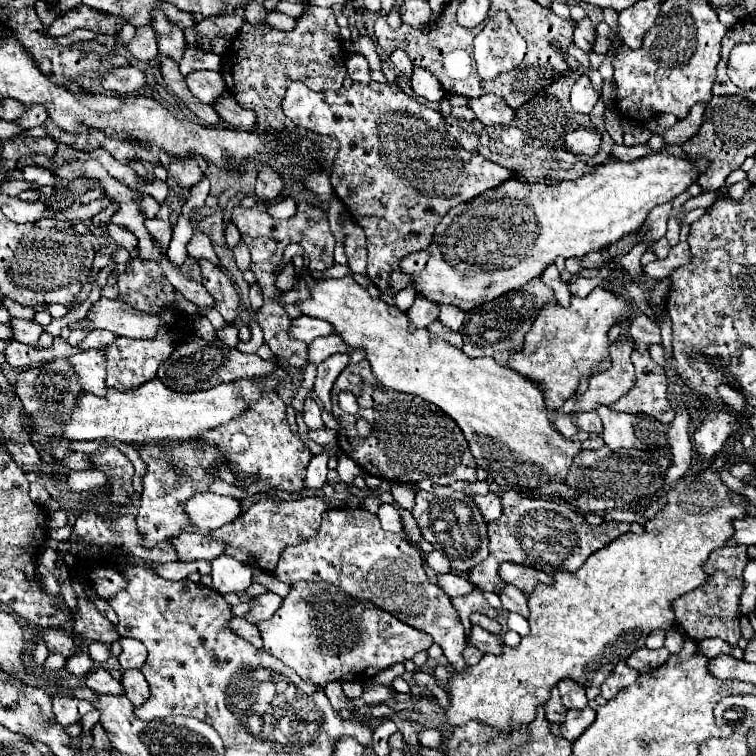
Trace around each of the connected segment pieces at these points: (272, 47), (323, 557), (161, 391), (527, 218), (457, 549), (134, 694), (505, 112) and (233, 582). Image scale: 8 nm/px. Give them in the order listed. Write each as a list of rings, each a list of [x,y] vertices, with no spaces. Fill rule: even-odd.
[[[307,6],[307,14],[297,18],[297,26],[291,32],[281,32],[269,28],[267,24],[245,22],[223,54],[221,74],[225,76],[227,90],[235,96],[239,106],[257,114],[255,126],[259,130],[283,132],[287,116],[281,110],[281,100],[287,86],[293,80],[305,80],[305,86],[315,92],[339,90],[343,86],[343,78],[347,76],[343,66],[345,58],[347,54],[341,44],[333,10]]]
[[[363,508],[327,510],[315,538],[283,550],[275,574],[285,584],[297,580],[327,582],[339,586],[357,600],[369,600],[401,622],[427,632],[433,642],[441,646],[445,658],[453,662],[457,672],[467,668],[461,666],[461,652],[465,650],[467,640],[449,596],[423,572],[419,550],[401,536],[385,532],[379,518]]]
[[[153,378],[139,386],[137,390],[117,390],[107,388],[107,396],[81,394],[75,402],[75,410],[71,420],[59,432],[59,438],[65,440],[119,440],[127,444],[141,442],[161,442],[161,440],[191,440],[211,430],[211,426],[225,424],[233,420],[237,414],[245,412],[249,402],[261,398],[265,390],[277,390],[279,382],[275,378],[261,378],[261,386],[255,386],[251,380],[237,380],[229,384],[221,384],[217,388],[205,392],[173,392],[163,386],[161,380]]]
[[[659,152],[635,162],[609,160],[607,164],[597,166],[591,174],[585,174],[573,182],[561,182],[559,186],[529,184],[511,178],[469,202],[453,206],[435,226],[431,246],[405,256],[401,260],[401,272],[411,276],[419,296],[439,306],[451,304],[463,312],[469,312],[475,306],[491,302],[511,290],[519,290],[529,280],[539,278],[557,256],[581,258],[587,252],[603,250],[625,234],[639,230],[655,206],[671,202],[675,196],[685,192],[705,166],[705,158],[697,168],[691,158],[685,160]]]
[[[439,486],[433,492],[419,490],[415,496],[415,506],[411,510],[421,536],[433,544],[435,550],[443,552],[451,562],[451,568],[459,574],[467,574],[473,566],[483,562],[489,554],[487,524],[481,520],[481,512],[473,506],[473,498],[453,492],[449,486]]]
[[[129,670],[129,672],[123,672],[123,688],[125,688],[125,696],[133,702],[135,708],[139,708],[143,702],[147,702],[147,698],[151,696],[149,692],[149,686],[147,686],[147,680],[143,678],[141,670]]]
[[[485,94],[469,100],[469,108],[485,126],[509,126],[517,114],[507,102],[503,102],[495,94]]]
[[[217,556],[211,562],[211,576],[213,576],[213,590],[219,594],[227,592],[243,592],[251,586],[251,568],[235,558],[229,556]]]

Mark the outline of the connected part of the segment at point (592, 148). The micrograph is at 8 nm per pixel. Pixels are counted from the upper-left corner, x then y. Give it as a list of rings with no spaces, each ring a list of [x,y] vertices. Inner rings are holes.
[[[577,128],[565,136],[571,154],[585,160],[599,152],[601,148],[601,134],[595,128]]]

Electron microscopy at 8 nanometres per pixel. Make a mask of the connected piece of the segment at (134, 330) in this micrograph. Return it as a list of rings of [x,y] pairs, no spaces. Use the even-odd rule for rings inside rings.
[[[99,298],[87,312],[85,320],[71,322],[71,330],[109,330],[117,336],[125,338],[153,338],[157,334],[157,326],[161,324],[159,316],[141,314],[119,300]]]

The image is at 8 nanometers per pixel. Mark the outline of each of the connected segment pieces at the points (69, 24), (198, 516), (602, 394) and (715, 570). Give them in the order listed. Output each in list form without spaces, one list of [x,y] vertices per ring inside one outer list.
[[[79,4],[49,26],[49,36],[65,36],[77,28],[85,28],[105,36],[115,36],[125,22],[127,20],[119,16],[105,14],[101,10],[93,10],[93,8],[87,8],[85,4]]]
[[[195,492],[185,502],[185,514],[197,532],[209,532],[233,522],[241,514],[241,502],[233,496]]]
[[[631,342],[611,344],[609,356],[613,358],[613,368],[591,376],[589,388],[583,394],[577,394],[575,412],[591,412],[597,410],[597,406],[609,406],[617,398],[621,398],[621,394],[629,392],[635,378],[635,370],[629,358],[631,352]]]
[[[723,546],[713,550],[709,560],[703,564],[707,574],[705,584],[671,602],[677,626],[685,630],[691,640],[701,642],[705,638],[721,638],[727,644],[737,646],[737,640],[741,638],[737,598],[743,590],[743,568],[747,562],[747,546]]]

